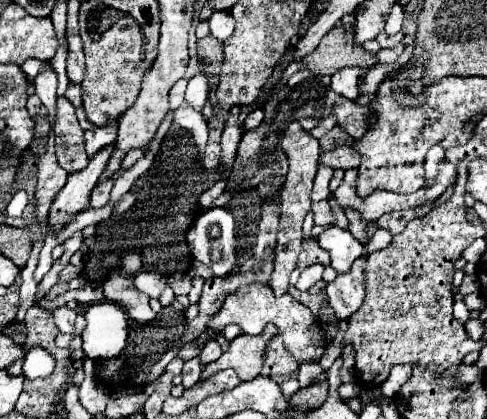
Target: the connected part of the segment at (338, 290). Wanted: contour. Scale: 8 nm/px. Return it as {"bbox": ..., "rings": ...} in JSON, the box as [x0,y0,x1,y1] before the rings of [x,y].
{"bbox":[327,257,367,320],"rings":[[[361,257],[354,261],[347,273],[338,274],[333,282],[327,284],[327,298],[333,306],[335,314],[341,320],[347,320],[357,306],[361,306],[365,298],[365,286],[363,286],[363,272],[367,267],[367,258]]]}

